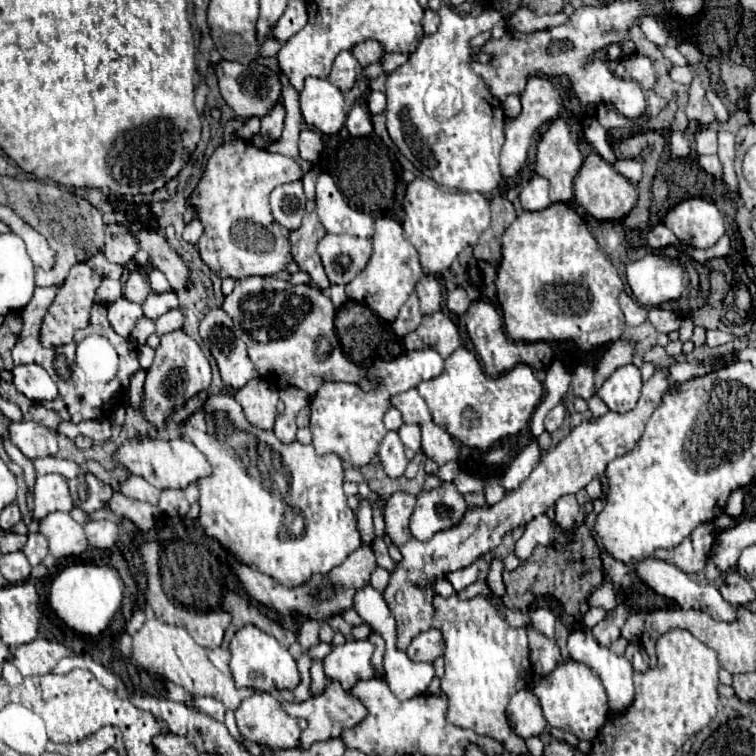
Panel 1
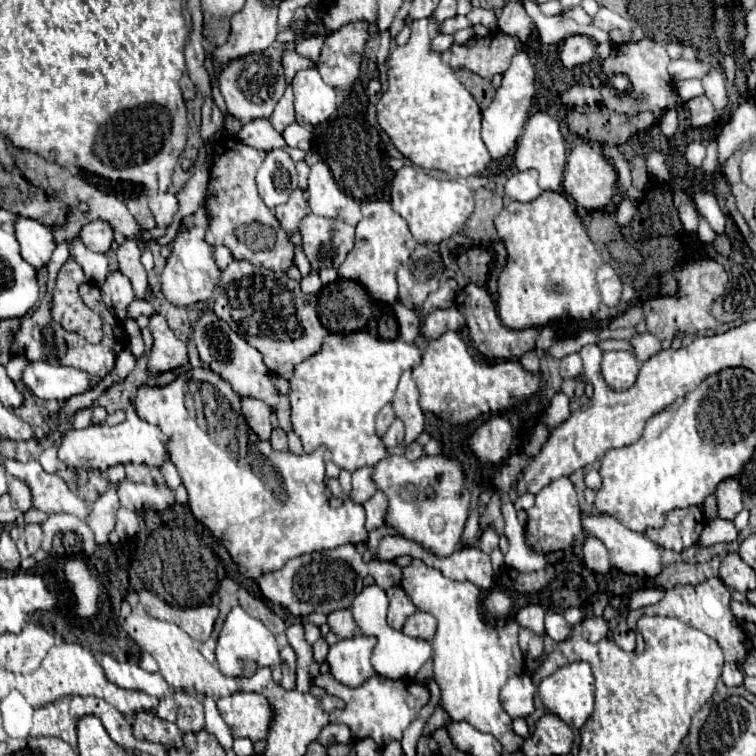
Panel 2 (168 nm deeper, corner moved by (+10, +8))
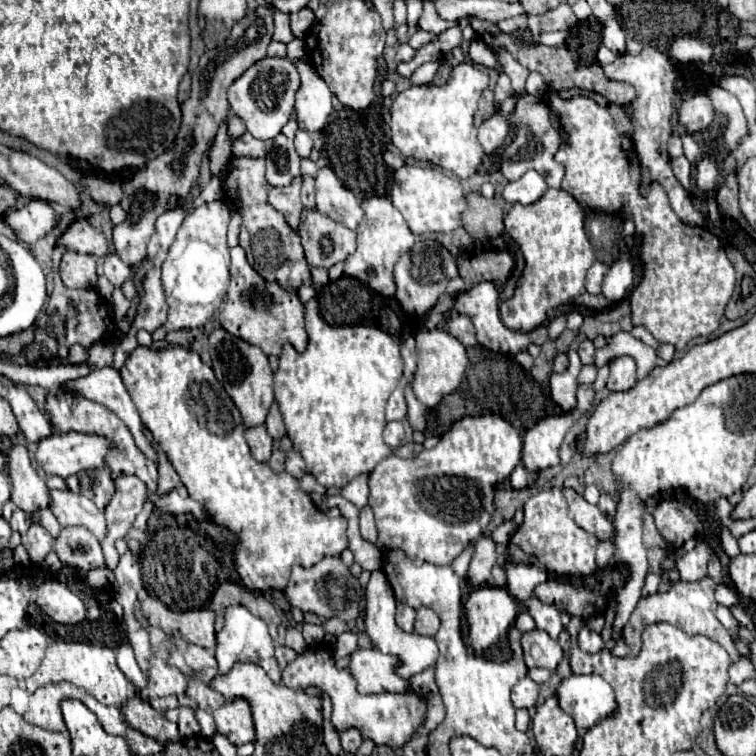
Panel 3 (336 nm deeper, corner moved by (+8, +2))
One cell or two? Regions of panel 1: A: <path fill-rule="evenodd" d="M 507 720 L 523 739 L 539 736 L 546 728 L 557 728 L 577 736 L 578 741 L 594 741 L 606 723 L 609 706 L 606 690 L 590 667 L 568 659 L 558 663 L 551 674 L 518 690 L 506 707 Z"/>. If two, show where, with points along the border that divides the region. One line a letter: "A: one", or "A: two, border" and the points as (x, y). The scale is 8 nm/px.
A: two, border (530, 686), (538, 700), (543, 718), (548, 726)

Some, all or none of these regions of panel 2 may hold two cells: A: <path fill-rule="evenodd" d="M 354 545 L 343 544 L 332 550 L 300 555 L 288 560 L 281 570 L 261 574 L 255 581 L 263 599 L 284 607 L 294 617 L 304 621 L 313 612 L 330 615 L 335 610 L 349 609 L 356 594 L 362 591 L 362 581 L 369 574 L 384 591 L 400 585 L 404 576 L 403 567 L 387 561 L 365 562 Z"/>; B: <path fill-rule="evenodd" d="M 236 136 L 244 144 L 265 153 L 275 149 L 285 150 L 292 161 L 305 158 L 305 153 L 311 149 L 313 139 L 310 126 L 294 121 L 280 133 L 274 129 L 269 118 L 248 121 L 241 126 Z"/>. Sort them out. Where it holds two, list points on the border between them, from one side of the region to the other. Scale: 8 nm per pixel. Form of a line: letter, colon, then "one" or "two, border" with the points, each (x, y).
A: one
B: two, border (283, 133), (282, 137), (290, 147), (299, 148), (304, 153)

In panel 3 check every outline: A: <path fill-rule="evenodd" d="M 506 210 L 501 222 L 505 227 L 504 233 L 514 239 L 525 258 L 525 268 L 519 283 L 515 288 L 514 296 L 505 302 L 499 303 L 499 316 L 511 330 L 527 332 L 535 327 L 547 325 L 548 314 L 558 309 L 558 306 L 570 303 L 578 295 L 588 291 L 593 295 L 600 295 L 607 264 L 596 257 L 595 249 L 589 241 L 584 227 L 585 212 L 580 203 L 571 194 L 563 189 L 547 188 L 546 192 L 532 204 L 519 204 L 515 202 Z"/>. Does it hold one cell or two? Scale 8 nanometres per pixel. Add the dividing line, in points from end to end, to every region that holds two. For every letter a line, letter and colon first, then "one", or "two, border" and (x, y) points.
A: two, border (596, 258), (586, 270), (584, 280), (586, 290)

